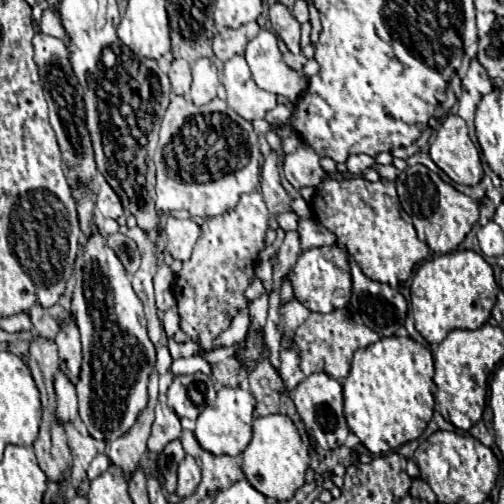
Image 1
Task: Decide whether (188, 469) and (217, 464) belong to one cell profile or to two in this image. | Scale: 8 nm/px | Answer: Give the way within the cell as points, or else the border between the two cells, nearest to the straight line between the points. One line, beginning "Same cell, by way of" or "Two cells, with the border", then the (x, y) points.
Two cells, with the border (187, 454), (191, 455), (194, 459), (196, 459), (196, 463), (198, 463), (198, 467), (200, 467), (201, 469), (201, 481), (198, 487)

